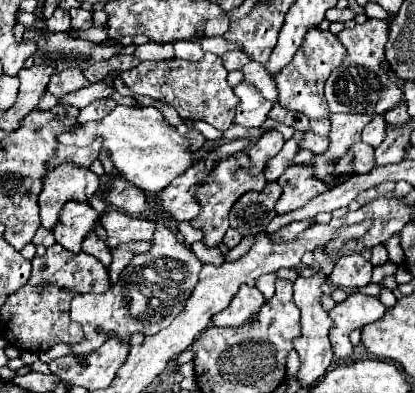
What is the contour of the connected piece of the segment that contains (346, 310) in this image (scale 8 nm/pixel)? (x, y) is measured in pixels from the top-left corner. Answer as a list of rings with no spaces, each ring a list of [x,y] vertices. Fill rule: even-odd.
[[[360,292],[350,294],[344,302],[330,310],[332,328],[330,328],[330,342],[334,348],[336,358],[346,358],[352,352],[352,344],[348,334],[356,328],[366,324],[378,322],[382,314],[386,314],[386,306],[376,296],[366,296]]]

